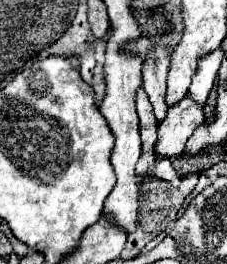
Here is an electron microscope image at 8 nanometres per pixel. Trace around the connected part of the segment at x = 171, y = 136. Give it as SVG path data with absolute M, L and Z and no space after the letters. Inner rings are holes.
M189 95L183 101L179 101L179 105L169 107L167 117L159 125L159 143L155 145L155 151L161 157L175 157L183 153L191 133L205 121L203 109L205 107L195 105L195 101L191 101Z

